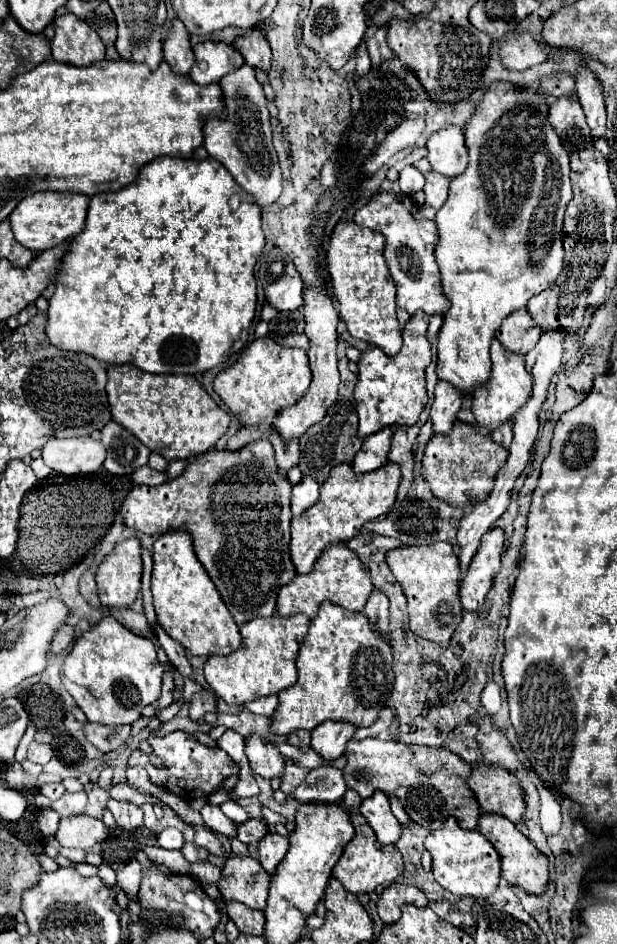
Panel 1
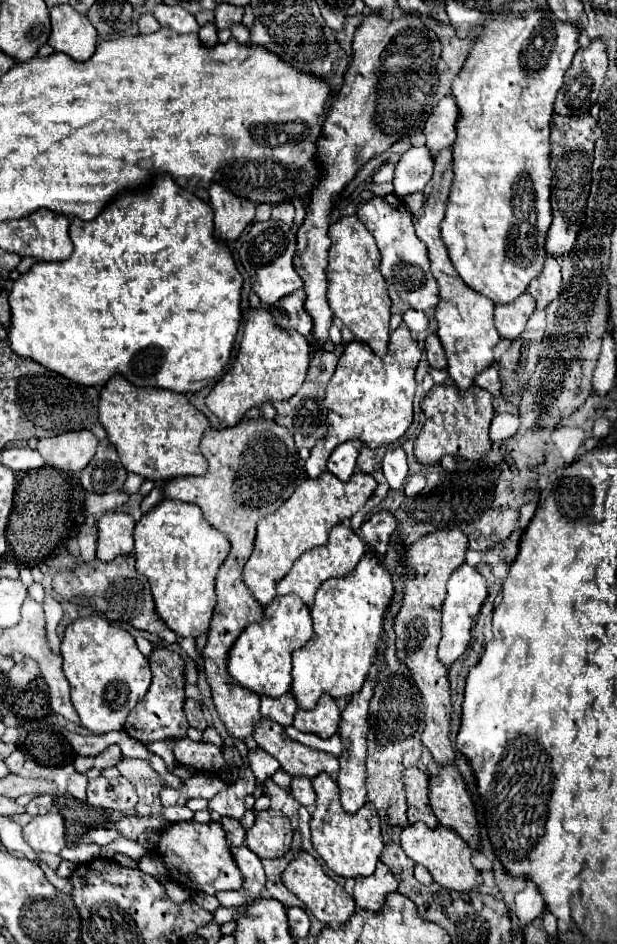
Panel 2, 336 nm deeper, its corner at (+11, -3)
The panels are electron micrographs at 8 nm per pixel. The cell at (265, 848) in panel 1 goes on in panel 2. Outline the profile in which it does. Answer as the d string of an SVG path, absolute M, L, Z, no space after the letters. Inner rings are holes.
M256 812L256 824L246 832L246 846L260 858L278 858L290 850L294 828L279 812Z

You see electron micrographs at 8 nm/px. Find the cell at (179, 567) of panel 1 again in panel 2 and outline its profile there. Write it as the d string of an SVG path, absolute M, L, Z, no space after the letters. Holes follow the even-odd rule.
M164 498L136 522L134 542L136 570L148 578L162 620L178 636L208 632L216 606L216 572L230 552L226 534L214 530L196 504Z

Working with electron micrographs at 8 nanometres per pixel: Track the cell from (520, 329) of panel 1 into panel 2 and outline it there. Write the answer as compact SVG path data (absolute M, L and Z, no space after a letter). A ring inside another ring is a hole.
M524 292L522 296L518 296L518 300L510 302L510 304L498 304L494 308L494 324L496 324L496 330L502 338L508 338L508 340L514 340L520 336L520 332L524 330L528 318L532 316L536 304L534 304L534 298Z

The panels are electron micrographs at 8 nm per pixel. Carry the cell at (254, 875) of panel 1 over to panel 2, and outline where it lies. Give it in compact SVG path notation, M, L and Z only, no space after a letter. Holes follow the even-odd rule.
M196 820L176 822L160 832L160 840L154 850L162 858L170 876L190 890L216 894L222 890L242 888L244 882L242 874L234 864L234 858L230 854L230 844L218 822L208 822L208 824L200 824Z

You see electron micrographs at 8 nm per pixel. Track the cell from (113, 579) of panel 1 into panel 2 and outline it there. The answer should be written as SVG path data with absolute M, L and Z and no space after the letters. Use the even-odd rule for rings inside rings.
M108 512L98 518L98 542L96 542L96 558L102 562L110 562L120 554L128 554L134 550L134 518L126 512Z

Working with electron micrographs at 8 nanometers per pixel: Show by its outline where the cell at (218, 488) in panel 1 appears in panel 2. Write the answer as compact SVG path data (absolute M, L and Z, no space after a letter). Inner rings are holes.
M242 418L232 428L210 430L204 434L200 450L208 460L208 472L204 476L184 476L168 480L164 484L164 496L198 504L204 518L214 528L224 532L232 544L232 550L216 576L218 602L214 608L208 642L202 654L206 660L206 680L212 688L212 700L220 714L220 720L230 734L242 740L246 736L252 736L254 732L254 724L260 716L260 696L254 696L254 692L246 692L246 688L238 688L238 684L230 680L226 672L226 656L242 630L248 624L262 620L264 616L262 606L244 586L242 570L254 548L258 520L276 512L280 508L280 504L276 502L284 502L290 498L296 482L306 478L306 470L304 462L300 462L290 430L282 428L276 420L266 418Z

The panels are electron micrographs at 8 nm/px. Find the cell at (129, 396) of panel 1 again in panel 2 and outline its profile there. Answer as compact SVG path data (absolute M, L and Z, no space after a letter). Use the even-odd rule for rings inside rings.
M118 374L100 390L100 424L106 428L122 466L144 480L162 484L178 476L198 476L208 470L206 458L200 452L200 440L210 422L184 394L138 388Z

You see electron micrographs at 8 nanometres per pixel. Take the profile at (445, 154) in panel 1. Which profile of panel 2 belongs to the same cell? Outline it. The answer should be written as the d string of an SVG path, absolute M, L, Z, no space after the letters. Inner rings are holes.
M446 96L438 102L424 128L426 146L432 154L454 144L454 120L458 120L458 104L454 104L454 96Z

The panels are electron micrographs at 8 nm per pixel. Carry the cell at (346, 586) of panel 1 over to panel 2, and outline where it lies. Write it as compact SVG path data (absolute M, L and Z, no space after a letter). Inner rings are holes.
M338 524L338 526L332 528L330 538L328 538L328 542L326 542L324 546L318 546L318 548L312 548L312 550L304 552L304 554L294 562L292 570L278 582L276 592L278 592L278 596L284 596L284 594L294 592L294 594L298 594L308 606L312 606L312 604L314 604L314 594L316 594L316 590L320 588L320 584L326 582L328 578L340 578L340 576L350 574L350 572L356 568L356 564L360 562L360 558L364 556L364 552L366 552L366 544L358 538L358 534L356 534L352 528L348 528L348 526L344 526L344 524Z

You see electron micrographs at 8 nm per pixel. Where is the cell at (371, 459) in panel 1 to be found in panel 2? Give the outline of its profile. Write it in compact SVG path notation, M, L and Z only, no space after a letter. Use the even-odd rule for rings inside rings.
M346 442L340 444L328 458L328 472L332 472L338 480L346 482L356 468L356 458L358 458L358 448L354 446L354 442Z

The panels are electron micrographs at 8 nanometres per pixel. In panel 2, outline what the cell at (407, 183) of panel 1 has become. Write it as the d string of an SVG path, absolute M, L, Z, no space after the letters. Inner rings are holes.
M412 146L402 154L394 172L394 194L404 198L418 190L424 190L434 170L434 158L426 146Z

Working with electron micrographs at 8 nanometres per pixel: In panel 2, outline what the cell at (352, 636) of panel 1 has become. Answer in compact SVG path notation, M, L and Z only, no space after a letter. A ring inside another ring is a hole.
M374 550L362 556L350 576L326 580L326 584L318 588L312 606L314 636L292 654L292 694L300 708L314 708L324 692L338 700L362 688L382 638L382 620L392 596L392 576L382 568L382 558L378 558Z

